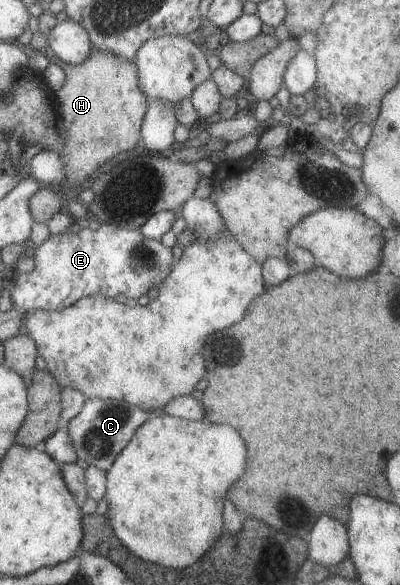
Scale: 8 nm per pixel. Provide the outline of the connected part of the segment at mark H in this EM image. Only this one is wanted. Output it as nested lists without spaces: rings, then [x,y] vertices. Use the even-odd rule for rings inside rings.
[[[91,49],[83,63],[76,66],[64,63],[61,67],[65,81],[63,87],[53,93],[53,99],[62,121],[62,148],[58,156],[63,164],[63,177],[58,184],[42,185],[29,198],[28,208],[34,222],[49,221],[55,213],[63,209],[67,203],[65,199],[73,194],[72,190],[81,185],[85,179],[89,179],[89,175],[96,171],[99,165],[117,155],[119,151],[131,151],[137,143],[140,143],[139,129],[147,109],[147,98],[140,92],[134,62],[119,59],[105,50]]]

